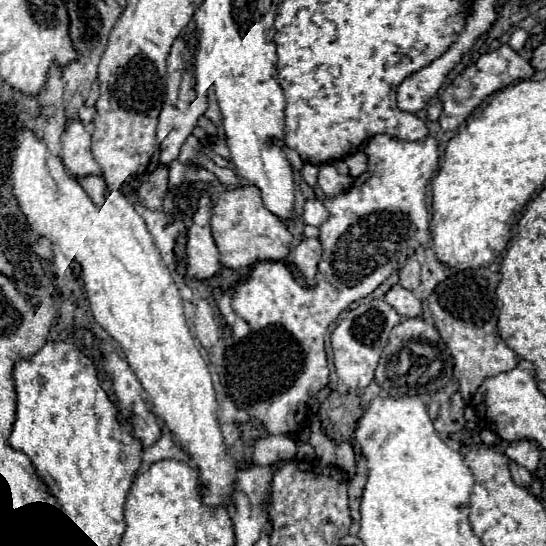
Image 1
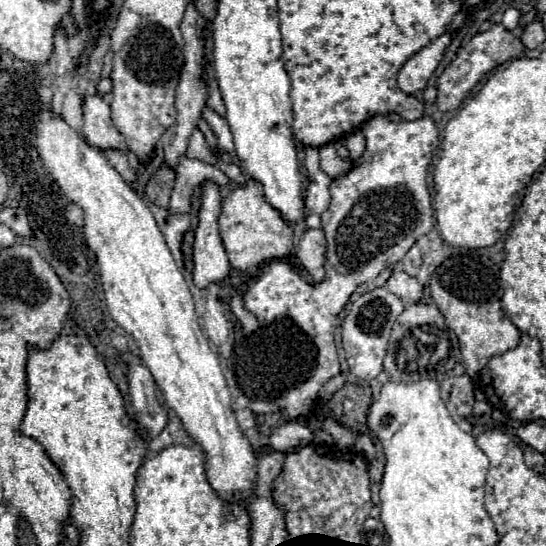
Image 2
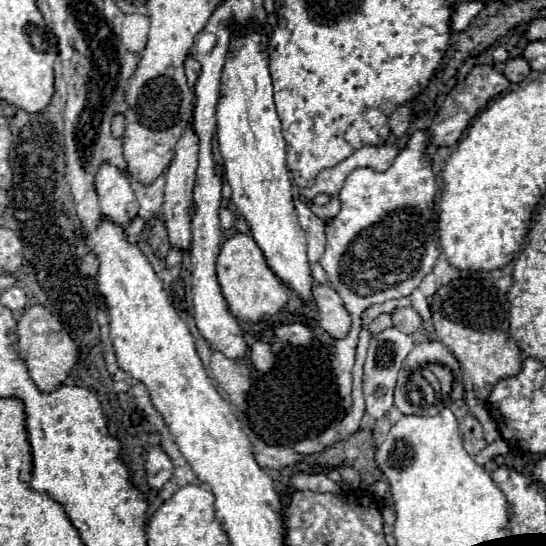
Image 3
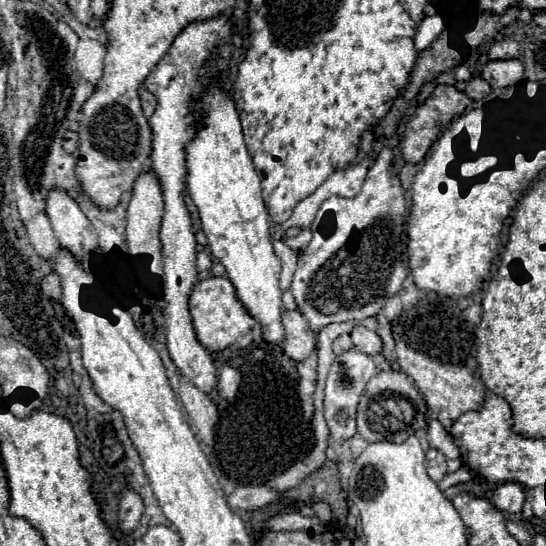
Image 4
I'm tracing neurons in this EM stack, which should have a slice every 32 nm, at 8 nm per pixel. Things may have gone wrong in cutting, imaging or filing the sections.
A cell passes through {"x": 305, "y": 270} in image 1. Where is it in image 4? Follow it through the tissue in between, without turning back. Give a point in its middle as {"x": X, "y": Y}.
{"x": 301, "y": 341}

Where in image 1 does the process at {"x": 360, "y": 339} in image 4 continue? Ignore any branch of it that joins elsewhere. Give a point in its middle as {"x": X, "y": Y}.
{"x": 404, "y": 302}

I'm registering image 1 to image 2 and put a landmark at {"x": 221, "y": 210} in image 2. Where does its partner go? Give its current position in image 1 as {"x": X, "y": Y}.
{"x": 214, "y": 211}

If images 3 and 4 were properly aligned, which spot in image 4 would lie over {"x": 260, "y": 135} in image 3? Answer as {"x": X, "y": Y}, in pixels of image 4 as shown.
{"x": 234, "y": 178}

